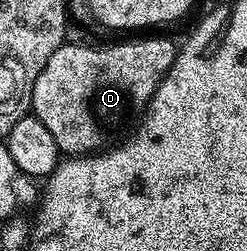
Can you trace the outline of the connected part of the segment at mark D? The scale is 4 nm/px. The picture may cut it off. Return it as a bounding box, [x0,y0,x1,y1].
[31,38,177,155]

